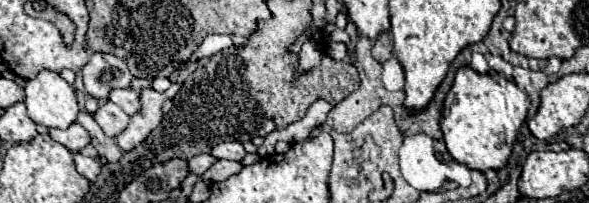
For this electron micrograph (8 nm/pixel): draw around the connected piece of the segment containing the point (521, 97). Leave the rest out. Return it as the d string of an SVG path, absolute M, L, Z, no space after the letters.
M464 65L458 69L452 89L448 91L442 107L440 127L448 153L470 169L486 171L500 169L506 165L516 135L526 119L530 99L526 91L518 89L516 83L508 81L498 73L478 73L472 67Z

